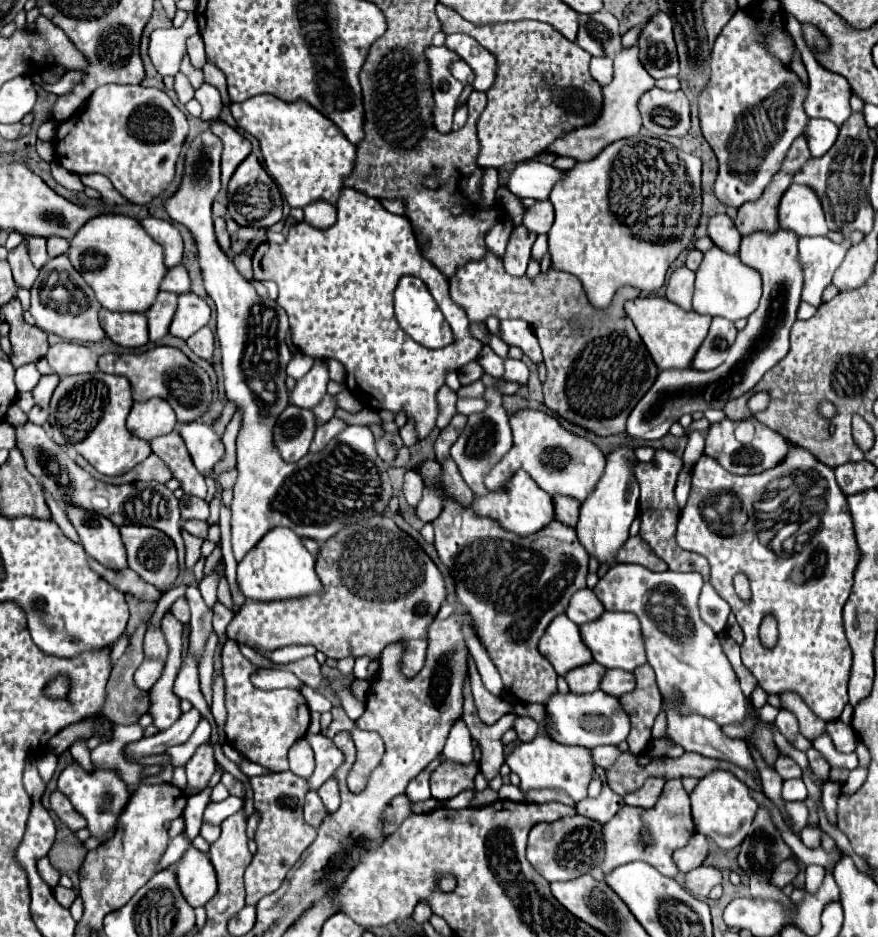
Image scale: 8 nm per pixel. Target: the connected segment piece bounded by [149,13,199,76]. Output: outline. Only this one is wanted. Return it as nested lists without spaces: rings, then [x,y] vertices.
[[[189,13],[181,28],[159,28],[151,32],[149,56],[161,76],[175,76],[187,52],[186,40],[199,32],[195,13]]]

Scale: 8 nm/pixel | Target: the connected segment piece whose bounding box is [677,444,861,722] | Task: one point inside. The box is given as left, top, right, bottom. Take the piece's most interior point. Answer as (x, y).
(807, 589)

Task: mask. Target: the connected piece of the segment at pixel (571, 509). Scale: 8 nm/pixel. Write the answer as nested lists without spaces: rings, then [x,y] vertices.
[[[553,496],[553,502],[555,502],[555,518],[565,526],[575,528],[581,504],[577,500],[571,500],[569,496]]]

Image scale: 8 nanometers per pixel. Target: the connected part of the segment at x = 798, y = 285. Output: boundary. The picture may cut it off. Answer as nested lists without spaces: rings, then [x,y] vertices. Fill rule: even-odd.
[[[779,228],[773,234],[757,230],[743,238],[739,256],[747,266],[759,270],[763,278],[763,296],[759,308],[747,318],[747,326],[739,330],[737,340],[729,350],[729,358],[719,368],[709,372],[693,368],[687,368],[685,372],[659,372],[655,384],[629,414],[627,434],[645,440],[659,440],[683,414],[693,414],[697,410],[705,412],[707,408],[723,408],[727,400],[751,390],[767,370],[785,358],[789,352],[789,330],[797,320],[803,288],[803,268],[799,264],[797,242],[799,236],[787,228]]]

